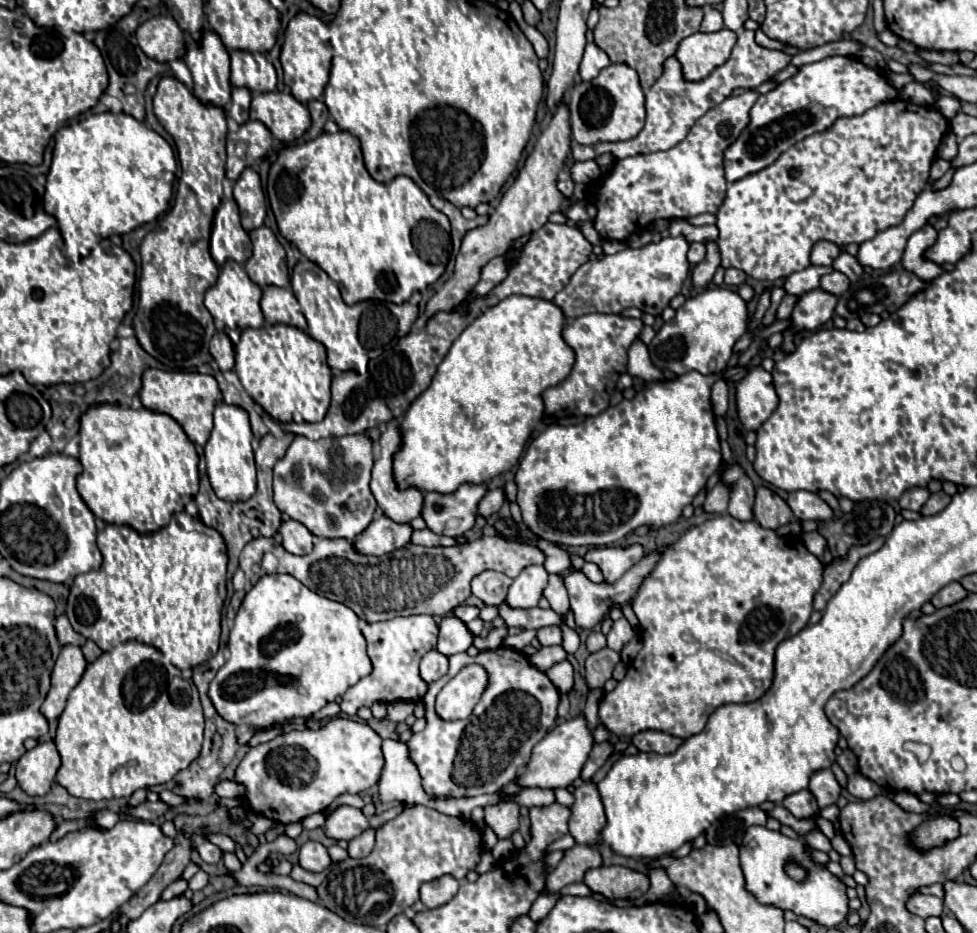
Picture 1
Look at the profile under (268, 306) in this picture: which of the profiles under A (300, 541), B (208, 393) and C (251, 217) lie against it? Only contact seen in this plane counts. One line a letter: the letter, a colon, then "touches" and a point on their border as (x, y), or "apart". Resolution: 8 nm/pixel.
A: apart
B: apart
C: apart

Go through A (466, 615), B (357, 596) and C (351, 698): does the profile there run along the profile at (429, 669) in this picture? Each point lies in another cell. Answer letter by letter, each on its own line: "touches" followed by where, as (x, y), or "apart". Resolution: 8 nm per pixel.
A: apart
B: apart
C: touches (419, 664)

